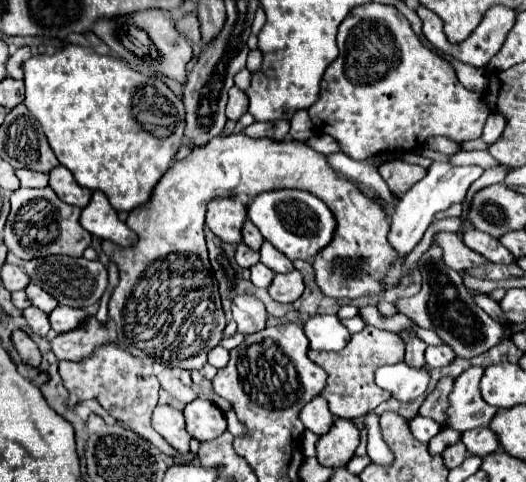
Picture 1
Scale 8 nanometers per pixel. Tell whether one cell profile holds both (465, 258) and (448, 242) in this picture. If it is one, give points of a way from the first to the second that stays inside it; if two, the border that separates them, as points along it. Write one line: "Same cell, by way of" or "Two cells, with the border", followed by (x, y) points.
Same cell, by way of (456, 250)

